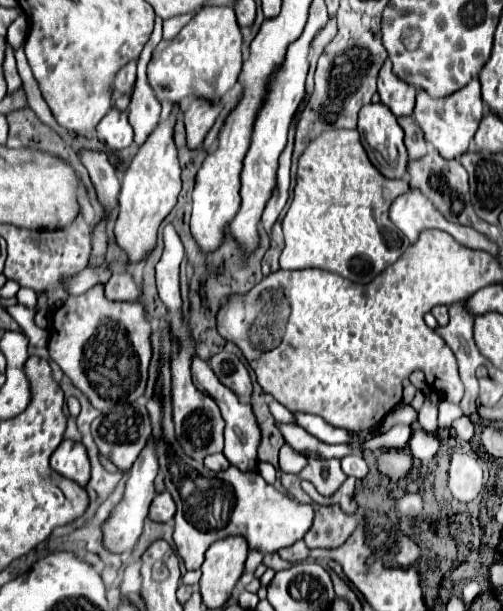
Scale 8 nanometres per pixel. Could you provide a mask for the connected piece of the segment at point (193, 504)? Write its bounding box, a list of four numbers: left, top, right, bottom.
[146,325,314,569]

